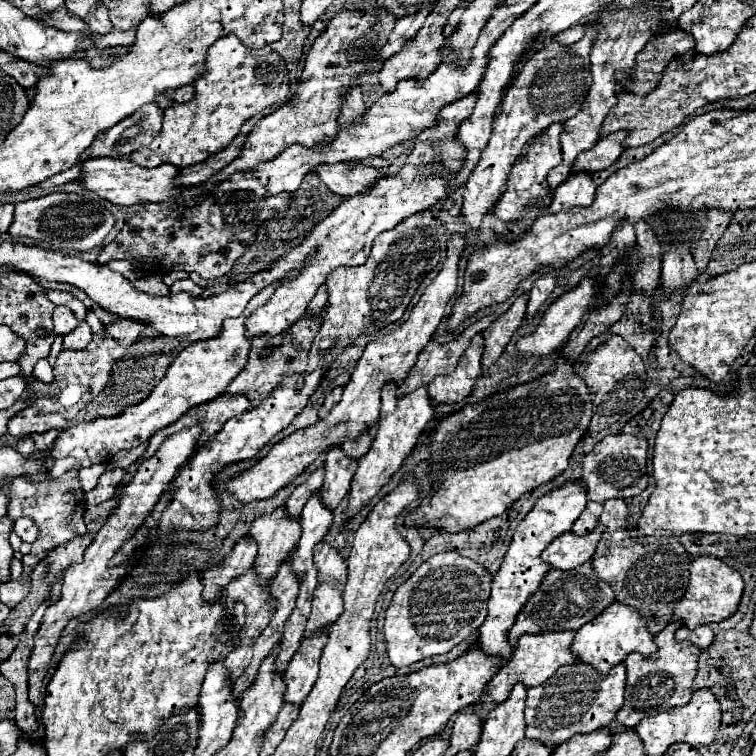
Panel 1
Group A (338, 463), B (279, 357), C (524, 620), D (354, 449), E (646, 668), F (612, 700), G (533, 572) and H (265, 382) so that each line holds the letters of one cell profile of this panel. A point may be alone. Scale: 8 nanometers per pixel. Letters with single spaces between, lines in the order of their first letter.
A
B H
C
D
E
F
G

